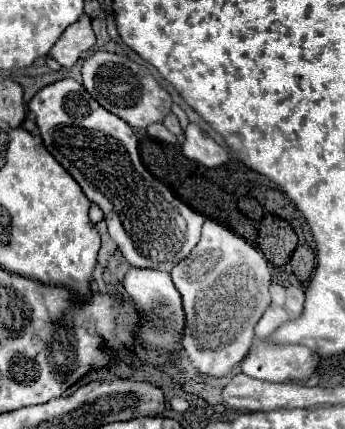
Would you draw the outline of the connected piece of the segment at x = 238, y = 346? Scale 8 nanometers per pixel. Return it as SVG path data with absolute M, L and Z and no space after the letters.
M206 219L198 245L190 251L190 255L186 259L182 259L170 271L170 277L176 283L176 289L180 291L182 307L184 307L184 315L186 315L182 351L188 353L192 365L200 373L212 375L212 377L228 375L246 357L246 353L254 341L254 327L260 321L264 309L270 305L268 261L264 259L262 253L258 253L242 237L234 235L224 225L220 225L212 219Z

